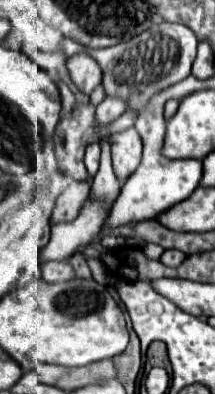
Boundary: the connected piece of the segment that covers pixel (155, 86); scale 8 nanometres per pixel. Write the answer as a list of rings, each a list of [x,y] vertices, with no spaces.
[[[172,23],[154,25],[152,29],[140,33],[138,37],[106,49],[86,49],[72,39],[64,39],[64,53],[74,55],[80,51],[88,51],[104,71],[102,85],[106,89],[106,95],[124,97],[128,105],[134,107],[134,111],[140,109],[140,105],[146,103],[154,93],[190,75],[192,63],[196,59],[196,47],[198,47],[196,35],[186,25],[172,25]]]

